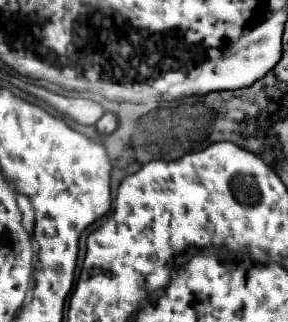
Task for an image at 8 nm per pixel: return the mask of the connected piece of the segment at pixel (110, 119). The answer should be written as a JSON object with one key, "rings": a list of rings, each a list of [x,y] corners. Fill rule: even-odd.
{"rings":[[[104,114],[104,116],[96,122],[96,130],[98,130],[98,134],[110,134],[110,132],[114,132],[116,124],[118,124],[118,120],[116,120],[114,114]]]}

